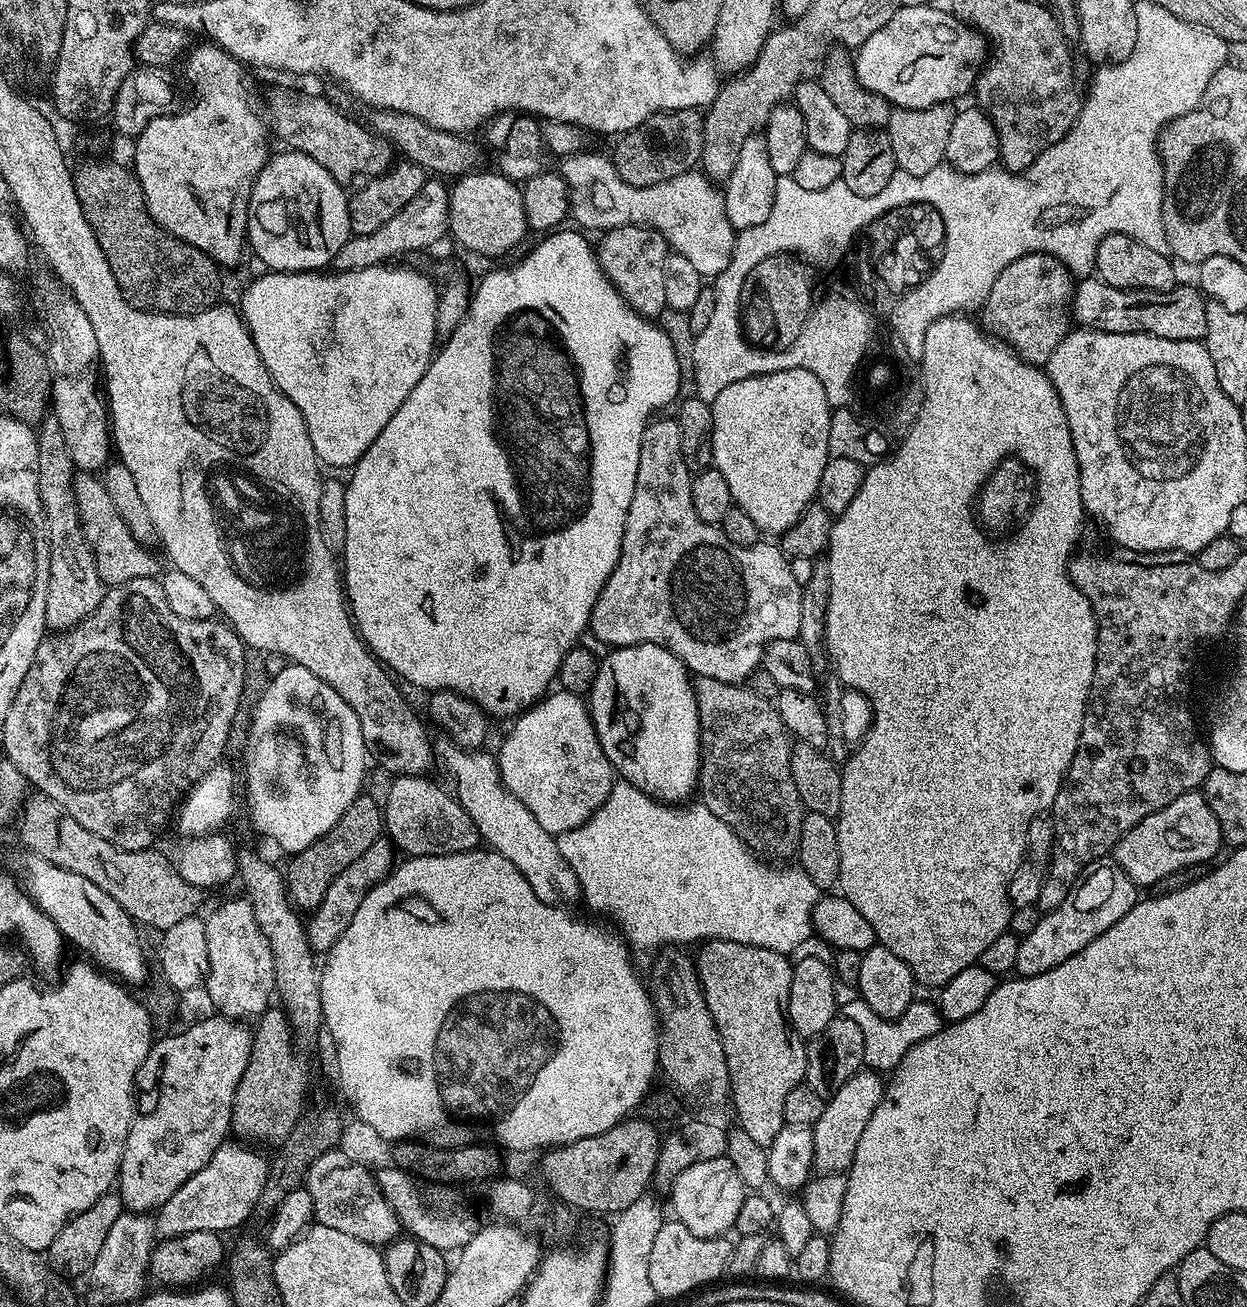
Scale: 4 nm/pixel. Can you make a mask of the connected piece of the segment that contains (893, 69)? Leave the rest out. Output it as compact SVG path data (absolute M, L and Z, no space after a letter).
M908 2L897 10L886 26L882 26L882 30L874 30L874 34L870 34L870 38L855 49L854 56L856 76L868 92L877 92L898 108L929 108L935 104L956 102L959 96L967 92L969 95L975 89L977 75L986 64L988 48L983 37L951 11L943 12L928 4Z

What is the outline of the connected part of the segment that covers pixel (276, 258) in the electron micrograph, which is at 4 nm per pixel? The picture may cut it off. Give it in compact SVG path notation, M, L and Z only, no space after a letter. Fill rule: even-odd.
M280 150L280 152L271 157L268 163L264 165L264 169L258 174L258 178L252 187L250 194L250 202L248 203L248 234L246 237L247 243L256 251L256 256L265 265L265 269L273 272L315 272L324 270L333 263L328 257L328 175L330 170L326 170L326 166L318 166L318 162L314 162L314 158L310 158L306 154L295 150Z

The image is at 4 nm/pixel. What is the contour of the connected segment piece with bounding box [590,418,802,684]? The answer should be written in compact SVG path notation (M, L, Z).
M653 419L642 434L642 446L638 454L638 474L634 482L634 498L630 498L630 510L626 514L626 526L622 534L622 546L618 566L610 574L606 586L602 586L602 594L598 594L598 602L594 602L594 610L590 621L590 632L593 632L607 646L627 646L630 644L657 644L670 650L684 663L689 673L706 678L718 678L718 682L727 684L744 684L747 676L752 676L761 667L764 658L764 645L775 640L795 640L800 635L802 622L802 590L798 582L794 582L794 574L790 574L789 557L779 543L761 542L750 546L734 546L730 538L714 524L702 522L698 518L698 510L694 510L692 497L693 473L686 466L682 454L682 434L679 419Z

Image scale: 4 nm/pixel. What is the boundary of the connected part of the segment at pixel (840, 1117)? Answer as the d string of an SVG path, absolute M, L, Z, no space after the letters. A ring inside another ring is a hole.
M861 1070L842 1085L838 1094L826 1101L821 1117L811 1127L814 1134L814 1165L821 1173L840 1174L852 1167L862 1130L866 1130L866 1122L870 1122L878 1102L882 1102L885 1087L886 1080L880 1072Z

